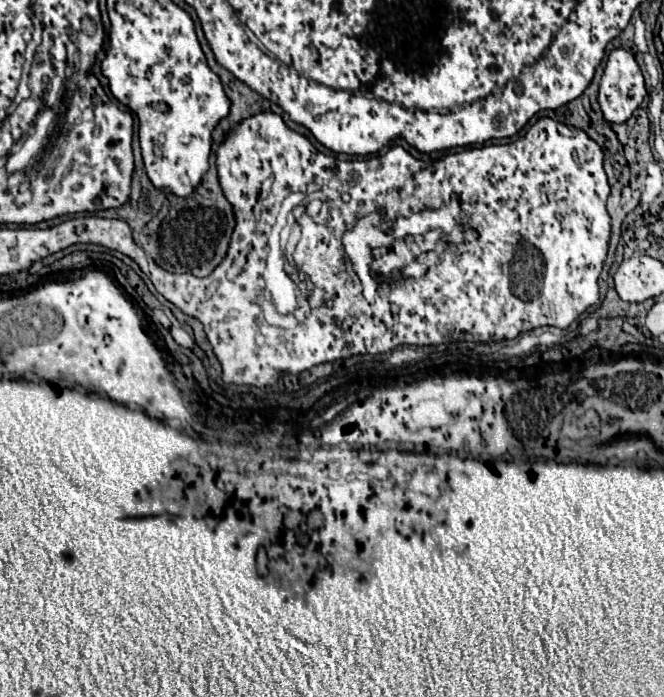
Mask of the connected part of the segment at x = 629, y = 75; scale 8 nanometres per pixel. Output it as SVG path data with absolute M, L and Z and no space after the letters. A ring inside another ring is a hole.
M614 49L608 55L597 97L604 119L609 123L625 123L644 95L644 77L634 55L626 49Z

